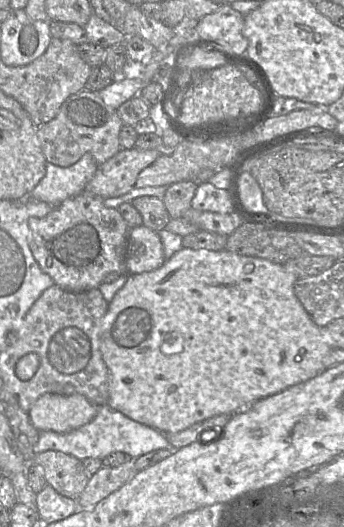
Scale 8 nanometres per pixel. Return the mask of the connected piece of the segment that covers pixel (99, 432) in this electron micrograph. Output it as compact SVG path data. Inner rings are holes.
M107 404L98 407L97 415L87 424L68 433L40 431L34 446L35 455L48 450L70 454L81 461L97 458L101 461L113 452L124 452L136 459L149 452L172 448L168 439L156 429L136 422Z

